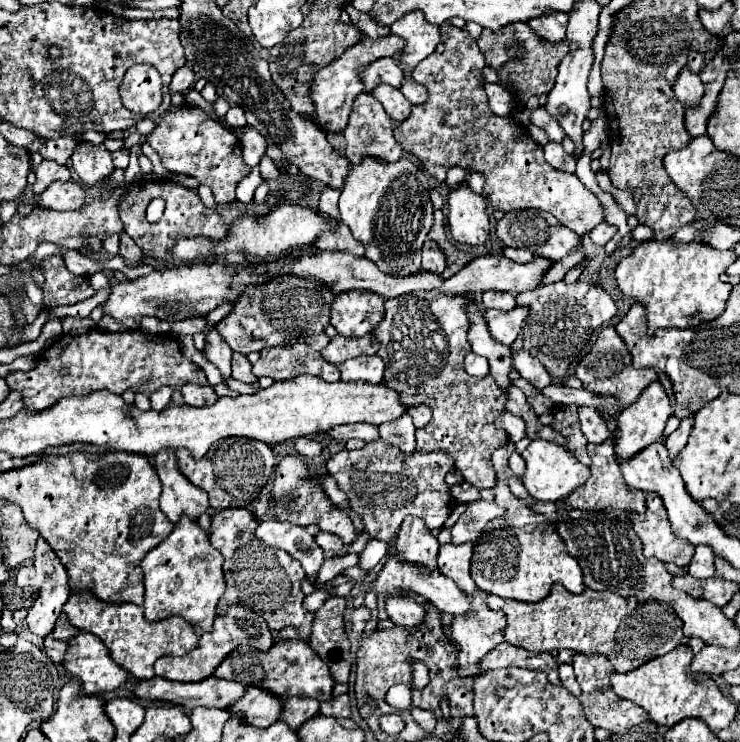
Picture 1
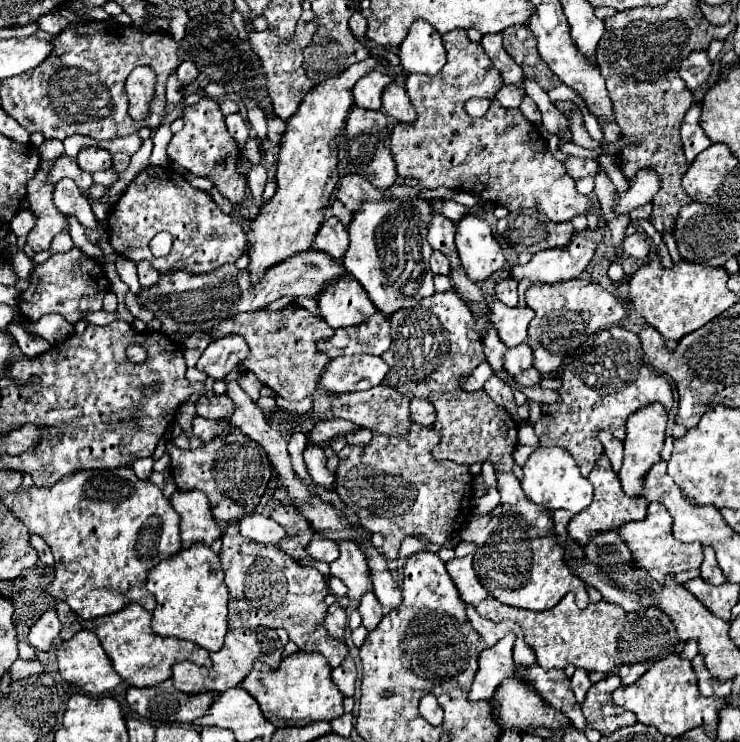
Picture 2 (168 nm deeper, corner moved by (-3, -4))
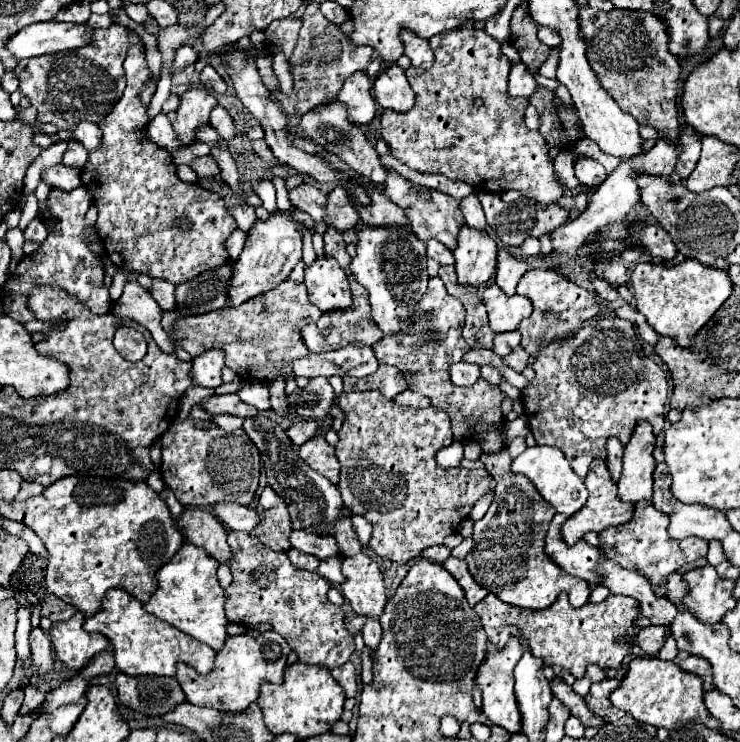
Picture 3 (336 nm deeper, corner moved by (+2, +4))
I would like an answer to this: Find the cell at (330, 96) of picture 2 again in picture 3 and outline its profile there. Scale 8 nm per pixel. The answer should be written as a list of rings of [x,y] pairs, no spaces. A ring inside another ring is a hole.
[[[276,210],[268,220],[256,220],[252,230],[248,232],[246,246],[240,258],[232,268],[232,284],[230,284],[230,306],[242,304],[252,296],[264,294],[272,290],[276,284],[284,282],[292,268],[302,260],[302,222],[294,218],[292,212]]]

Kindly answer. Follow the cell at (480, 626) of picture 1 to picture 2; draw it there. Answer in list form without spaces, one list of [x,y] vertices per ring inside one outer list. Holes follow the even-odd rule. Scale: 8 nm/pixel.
[[[515,634],[505,636],[497,646],[487,648],[479,656],[479,670],[475,674],[469,700],[485,700],[491,706],[495,704],[493,696],[495,690],[501,686],[503,680],[513,678],[515,664],[513,664],[513,642]]]

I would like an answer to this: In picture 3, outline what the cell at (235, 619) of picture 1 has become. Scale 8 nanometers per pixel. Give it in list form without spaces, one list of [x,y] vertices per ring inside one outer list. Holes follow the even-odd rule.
[[[268,630],[262,634],[242,632],[242,634],[226,638],[224,648],[216,652],[216,664],[212,672],[202,676],[194,672],[192,666],[178,662],[176,680],[180,682],[186,694],[186,700],[192,704],[212,704],[214,708],[222,706],[222,710],[226,712],[242,712],[244,708],[248,708],[250,702],[258,698],[260,682],[280,684],[282,672],[286,668],[288,652],[290,652],[290,646],[274,630]]]

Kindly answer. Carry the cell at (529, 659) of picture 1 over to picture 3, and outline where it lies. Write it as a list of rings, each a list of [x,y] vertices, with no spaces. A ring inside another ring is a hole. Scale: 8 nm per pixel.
[[[558,676],[552,680],[552,692],[554,692],[554,696],[570,710],[570,714],[576,716],[584,726],[602,726],[602,724],[604,724],[598,716],[594,716],[594,714],[586,708],[584,698],[578,696],[578,694],[572,690],[572,686],[566,684],[564,680],[560,680]]]

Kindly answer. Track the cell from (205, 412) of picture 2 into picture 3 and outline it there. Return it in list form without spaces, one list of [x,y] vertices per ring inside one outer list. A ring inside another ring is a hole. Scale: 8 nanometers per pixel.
[[[214,394],[210,398],[204,398],[200,404],[208,414],[234,414],[240,418],[248,418],[258,412],[254,406],[242,402],[238,394],[224,394],[224,396]]]

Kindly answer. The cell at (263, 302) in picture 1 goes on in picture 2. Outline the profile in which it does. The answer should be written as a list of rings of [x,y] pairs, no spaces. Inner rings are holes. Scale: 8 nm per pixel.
[[[225,336],[207,346],[203,356],[197,362],[201,372],[207,372],[213,380],[225,380],[225,376],[249,354],[241,336]]]

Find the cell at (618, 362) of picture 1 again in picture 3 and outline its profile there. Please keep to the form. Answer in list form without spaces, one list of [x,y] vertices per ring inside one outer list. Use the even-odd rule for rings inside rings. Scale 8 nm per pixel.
[[[604,318],[592,322],[580,328],[580,332],[572,338],[544,348],[544,352],[536,356],[532,368],[536,378],[522,390],[522,404],[530,432],[534,434],[536,444],[560,448],[580,478],[586,478],[594,458],[606,458],[606,440],[610,436],[616,436],[622,444],[626,444],[638,420],[650,420],[654,434],[664,428],[664,406],[668,398],[666,374],[652,358],[644,354],[636,328],[628,320]]]

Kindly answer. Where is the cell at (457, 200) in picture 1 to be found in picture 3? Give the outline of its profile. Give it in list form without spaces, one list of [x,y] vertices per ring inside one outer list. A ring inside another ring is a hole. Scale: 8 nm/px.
[[[462,226],[458,234],[458,246],[454,250],[456,274],[460,284],[484,284],[496,272],[498,244],[486,230]]]

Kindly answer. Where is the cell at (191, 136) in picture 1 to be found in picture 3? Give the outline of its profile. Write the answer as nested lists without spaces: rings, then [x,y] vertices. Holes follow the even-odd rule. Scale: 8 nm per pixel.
[[[190,88],[180,96],[178,118],[172,124],[180,140],[180,146],[188,146],[196,140],[196,132],[202,124],[208,124],[210,112],[218,106],[218,100],[204,88]]]

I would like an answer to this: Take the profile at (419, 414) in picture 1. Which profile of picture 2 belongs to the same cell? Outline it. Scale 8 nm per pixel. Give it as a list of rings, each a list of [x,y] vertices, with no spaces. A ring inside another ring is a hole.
[[[413,398],[411,406],[409,406],[409,416],[413,422],[421,424],[421,426],[431,426],[435,420],[435,408],[433,404],[429,404],[429,400],[421,400],[421,398]]]

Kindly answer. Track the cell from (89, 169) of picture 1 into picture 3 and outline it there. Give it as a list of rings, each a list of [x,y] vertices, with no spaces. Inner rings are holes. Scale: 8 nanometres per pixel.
[[[78,124],[78,128],[74,130],[74,140],[80,142],[88,152],[96,152],[100,148],[100,128],[96,124]]]

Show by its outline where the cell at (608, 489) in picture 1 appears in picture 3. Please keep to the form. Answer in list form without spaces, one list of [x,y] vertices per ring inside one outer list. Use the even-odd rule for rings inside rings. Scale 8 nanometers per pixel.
[[[596,458],[592,464],[590,464],[590,472],[584,480],[590,496],[584,504],[584,508],[580,508],[580,512],[572,514],[564,526],[562,526],[562,536],[568,544],[576,544],[586,532],[602,532],[604,528],[608,526],[618,526],[618,524],[624,524],[628,520],[632,520],[634,516],[634,506],[620,500],[618,496],[618,488],[616,488],[616,482],[610,478],[610,472],[608,472],[608,466],[606,466],[606,460],[602,458]]]

